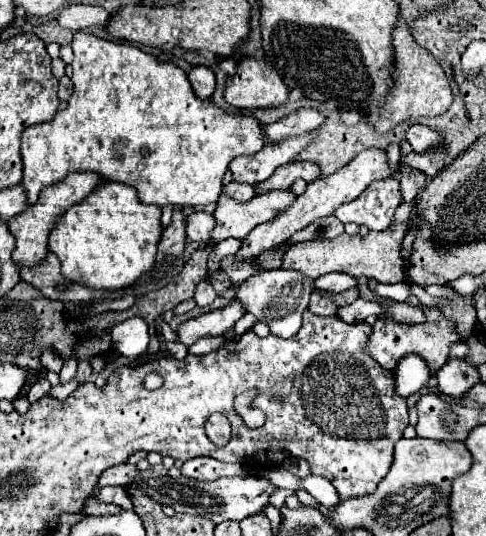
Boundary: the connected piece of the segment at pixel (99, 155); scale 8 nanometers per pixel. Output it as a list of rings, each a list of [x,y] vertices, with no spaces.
[[[76,33],[72,41],[72,83],[74,91],[64,111],[48,123],[26,127],[22,133],[22,185],[28,191],[28,205],[34,205],[38,193],[62,181],[74,171],[94,171],[108,181],[120,181],[136,189],[146,205],[202,207],[214,203],[222,191],[222,177],[236,155],[258,153],[266,145],[266,133],[256,117],[230,115],[212,101],[202,101],[190,87],[186,73],[174,63],[160,63],[154,55],[128,43],[114,43],[94,35]]]

